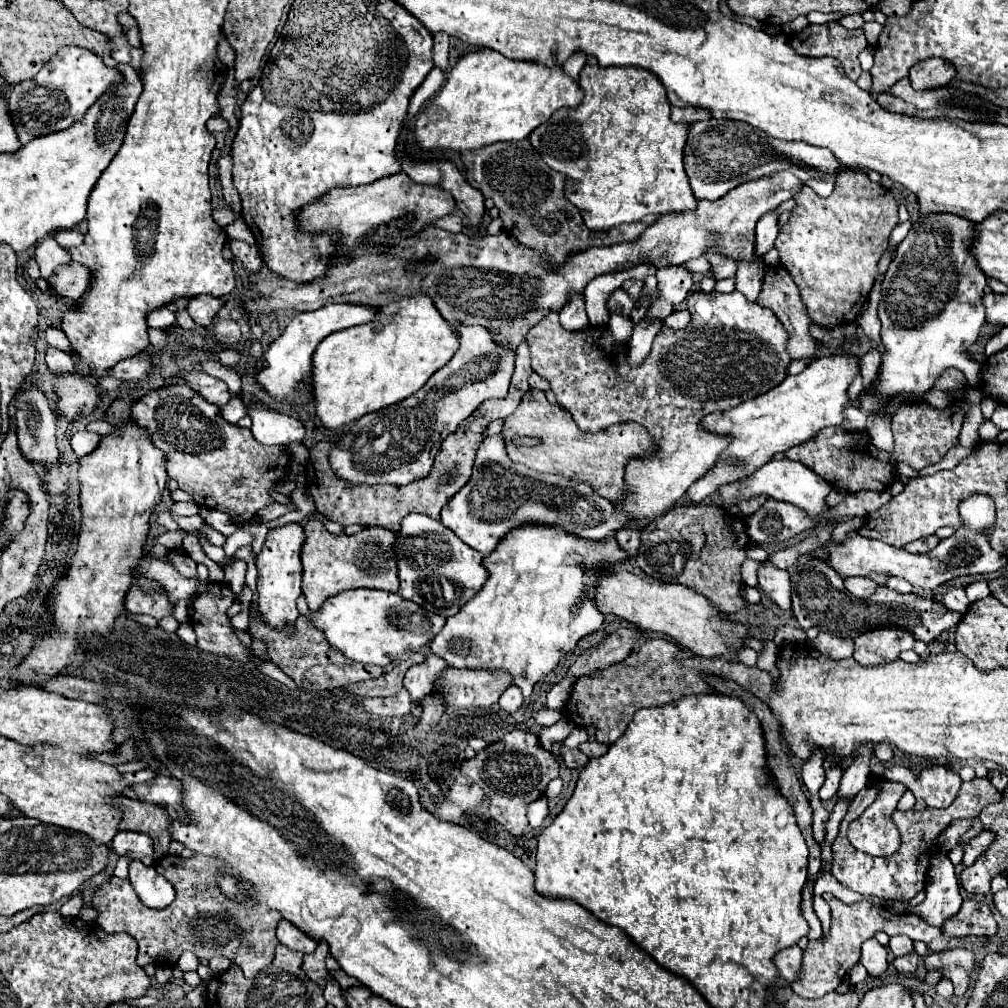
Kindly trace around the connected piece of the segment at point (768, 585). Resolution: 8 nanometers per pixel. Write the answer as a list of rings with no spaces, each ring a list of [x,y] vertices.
[[[764,561],[758,569],[758,585],[784,611],[790,609],[790,575],[788,575],[788,571],[774,567],[770,561]]]

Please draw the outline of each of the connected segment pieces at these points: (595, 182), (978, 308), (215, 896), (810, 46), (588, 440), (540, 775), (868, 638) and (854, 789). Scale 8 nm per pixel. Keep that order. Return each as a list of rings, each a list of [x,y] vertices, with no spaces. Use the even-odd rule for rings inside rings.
[[[588,57],[586,65],[580,71],[580,79],[578,83],[582,83],[584,89],[584,99],[578,105],[578,109],[558,109],[558,113],[554,113],[554,117],[550,117],[550,121],[546,121],[546,125],[540,125],[538,129],[534,129],[534,133],[530,133],[530,143],[532,147],[542,155],[542,159],[556,171],[562,171],[568,177],[568,185],[566,185],[566,197],[580,209],[584,223],[594,229],[594,231],[602,231],[602,229],[610,229],[616,227],[620,223],[626,221],[640,221],[646,215],[654,213],[654,215],[664,215],[664,213],[672,213],[672,211],[690,211],[696,207],[696,197],[692,195],[686,171],[684,171],[684,145],[686,145],[686,123],[672,123],[670,119],[670,101],[666,97],[666,89],[662,89],[662,83],[652,75],[646,73],[646,69],[602,69],[598,65],[598,61],[594,61],[594,57]]]
[[[932,213],[930,217],[916,219],[910,233],[900,243],[882,283],[882,301],[878,307],[878,315],[882,321],[882,343],[886,347],[886,353],[882,355],[876,391],[860,395],[860,403],[866,413],[880,411],[886,405],[888,395],[924,395],[948,367],[960,369],[963,374],[967,374],[969,384],[979,383],[981,366],[966,359],[964,351],[976,341],[978,331],[986,321],[986,307],[982,305],[982,297],[988,279],[982,269],[978,269],[974,257],[970,257],[970,237],[974,237],[972,221],[954,217],[950,213]]]
[[[166,855],[162,859],[156,861],[156,871],[168,879],[172,883],[172,887],[176,889],[176,899],[166,907],[166,909],[150,909],[146,905],[142,905],[142,901],[138,899],[138,895],[132,891],[132,885],[126,879],[118,879],[112,877],[108,883],[104,883],[102,887],[96,889],[92,903],[96,905],[96,909],[100,911],[98,915],[98,925],[106,931],[106,933],[130,933],[136,941],[138,941],[138,959],[136,963],[140,967],[144,965],[162,965],[162,967],[172,967],[176,965],[174,961],[178,959],[178,955],[182,951],[192,951],[198,959],[212,959],[212,957],[228,957],[230,961],[238,963],[244,969],[244,975],[250,979],[254,975],[258,975],[264,967],[268,967],[274,961],[274,949],[278,945],[278,939],[274,935],[278,921],[282,919],[282,915],[278,911],[268,911],[268,913],[256,913],[252,909],[248,909],[246,904],[228,899],[216,881],[216,874],[220,869],[226,869],[228,865],[224,861],[218,859],[210,859],[210,857],[202,857],[202,855],[194,855],[190,859],[178,857],[178,855]]]
[[[838,21],[824,25],[808,23],[800,33],[790,35],[788,41],[798,55],[836,57],[852,81],[862,73],[858,53],[868,45],[862,29],[846,29]]]
[[[528,389],[522,397],[518,409],[506,417],[504,421],[504,439],[508,447],[508,455],[514,463],[522,463],[534,471],[540,473],[552,473],[552,475],[564,475],[578,483],[588,483],[598,495],[604,499],[618,503],[624,497],[626,483],[624,483],[624,467],[634,457],[644,457],[654,453],[654,439],[650,437],[648,429],[640,423],[618,423],[612,425],[606,431],[600,433],[584,433],[574,425],[574,419],[570,413],[560,407],[558,403],[550,403],[544,395],[544,391]],[[516,437],[538,437],[542,439],[542,445],[538,447],[526,447],[516,445]]]
[[[510,731],[502,737],[502,741],[490,743],[486,749],[478,751],[476,757],[464,759],[460,769],[466,777],[470,777],[476,785],[484,789],[490,797],[490,815],[512,835],[522,835],[528,827],[526,807],[530,801],[544,795],[546,785],[558,777],[558,761],[550,751],[546,751],[534,733],[526,731]]]
[[[886,627],[874,629],[870,633],[862,633],[856,637],[854,659],[860,665],[880,665],[898,659],[898,655],[906,649],[912,649],[916,637],[902,627]]]
[[[860,745],[854,763],[842,775],[836,799],[846,799],[846,797],[852,799],[858,791],[862,791],[868,785],[872,755],[874,755],[874,745]]]

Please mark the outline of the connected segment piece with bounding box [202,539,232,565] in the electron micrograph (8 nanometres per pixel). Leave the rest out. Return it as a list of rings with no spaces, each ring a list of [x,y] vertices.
[[[202,539],[202,547],[204,547],[206,555],[208,555],[212,561],[216,561],[216,563],[220,563],[220,565],[222,565],[222,563],[224,563],[224,565],[230,565],[230,563],[232,563],[232,557],[226,557],[222,547],[214,547],[214,545],[210,545],[206,539]]]

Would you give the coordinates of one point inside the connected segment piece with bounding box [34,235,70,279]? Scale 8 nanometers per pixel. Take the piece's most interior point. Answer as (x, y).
(48, 254)

